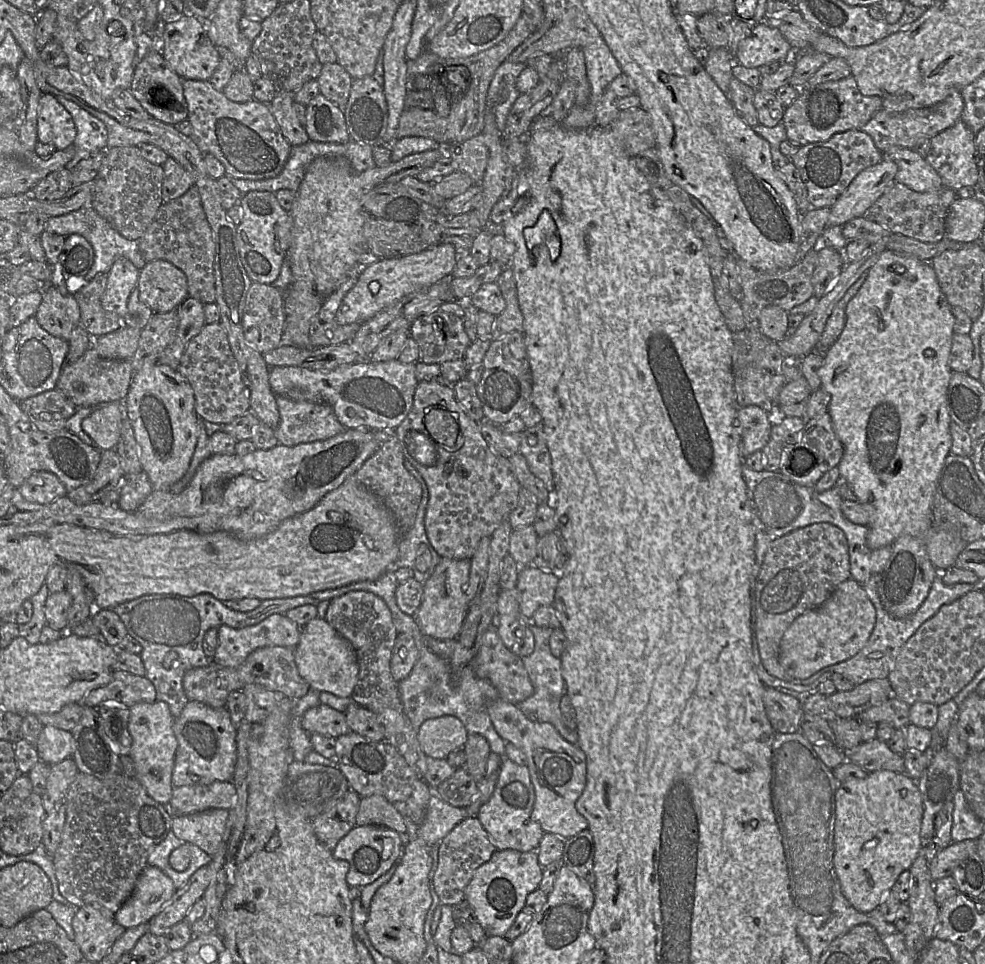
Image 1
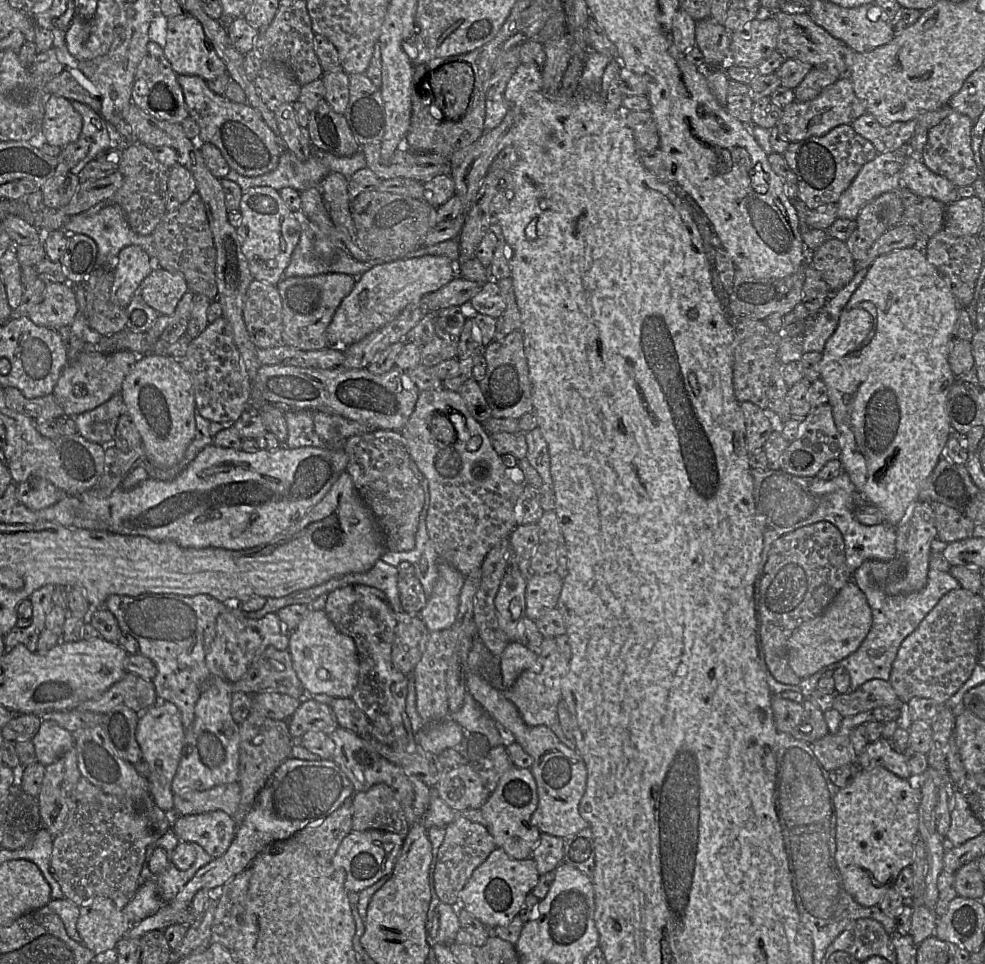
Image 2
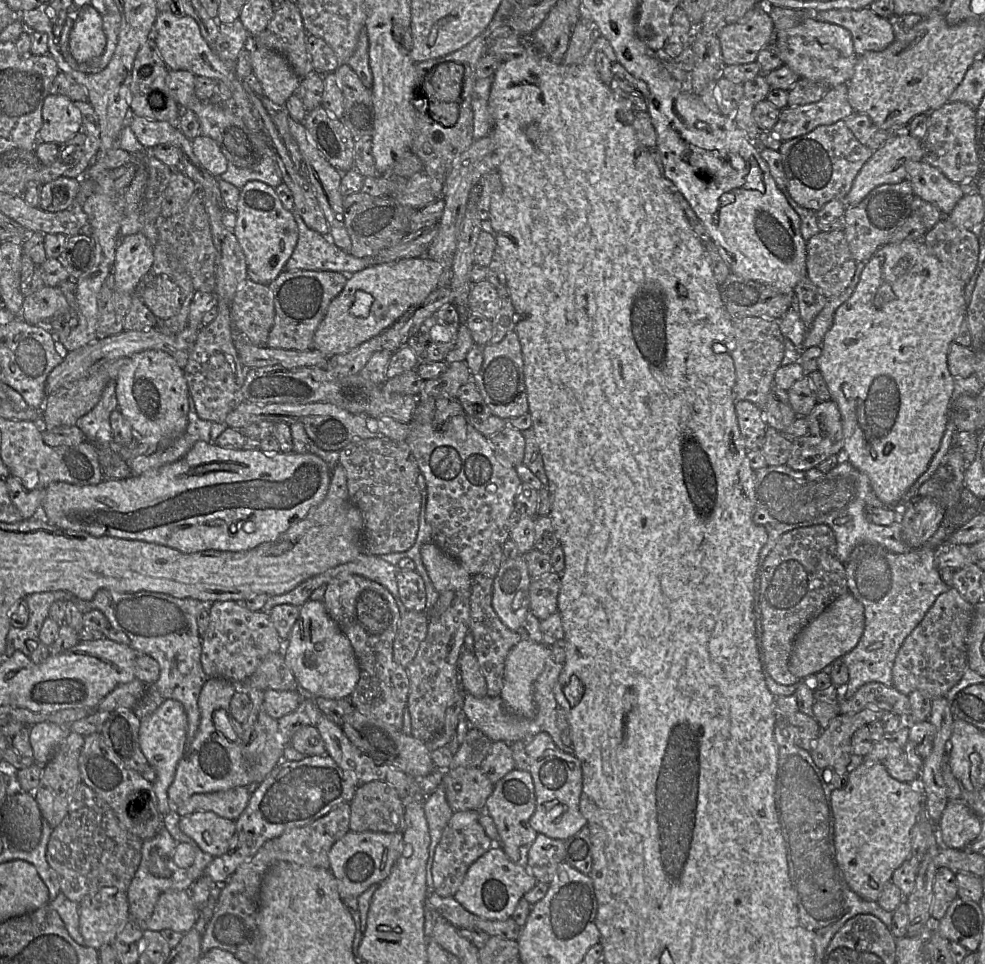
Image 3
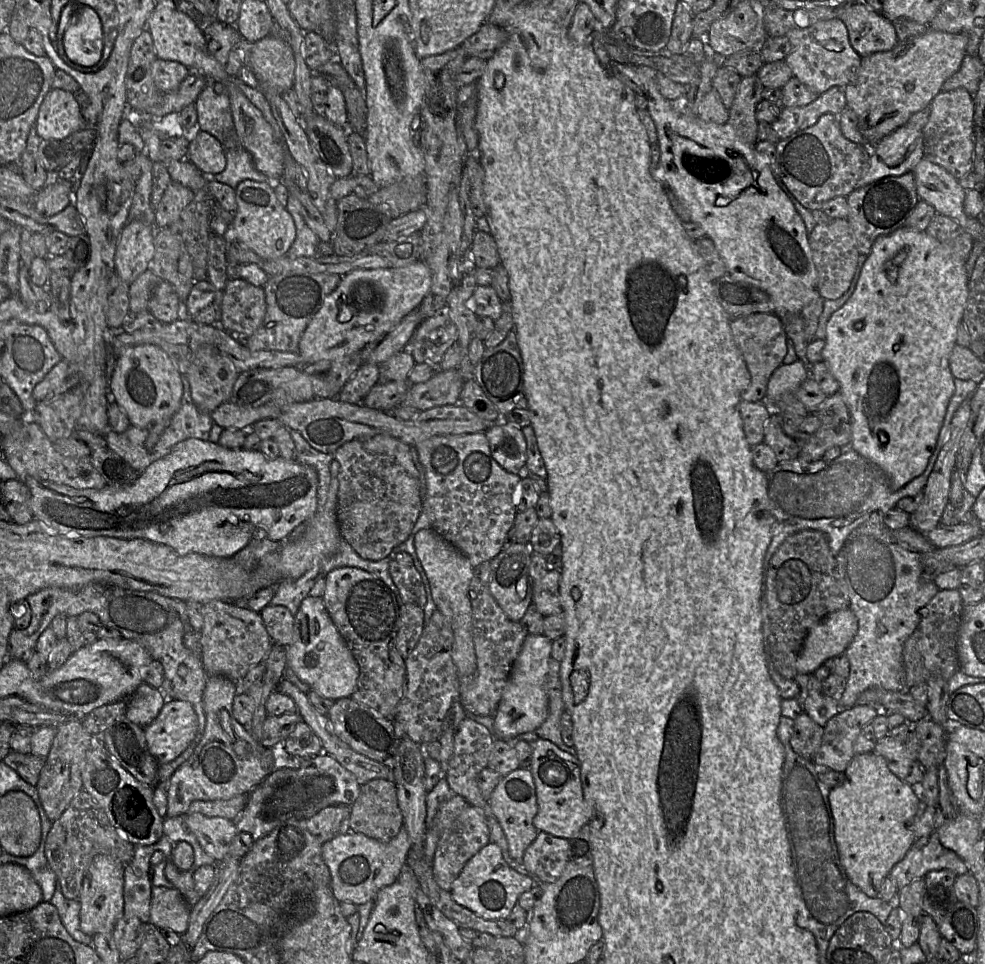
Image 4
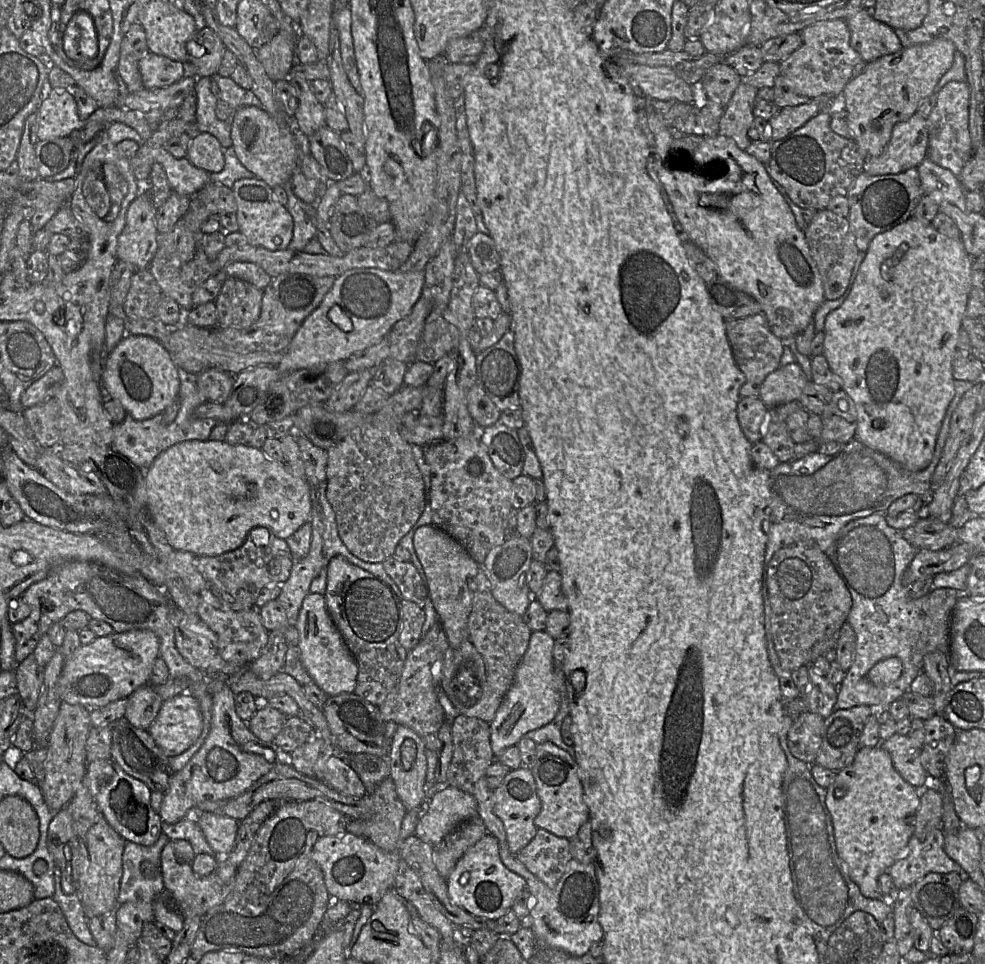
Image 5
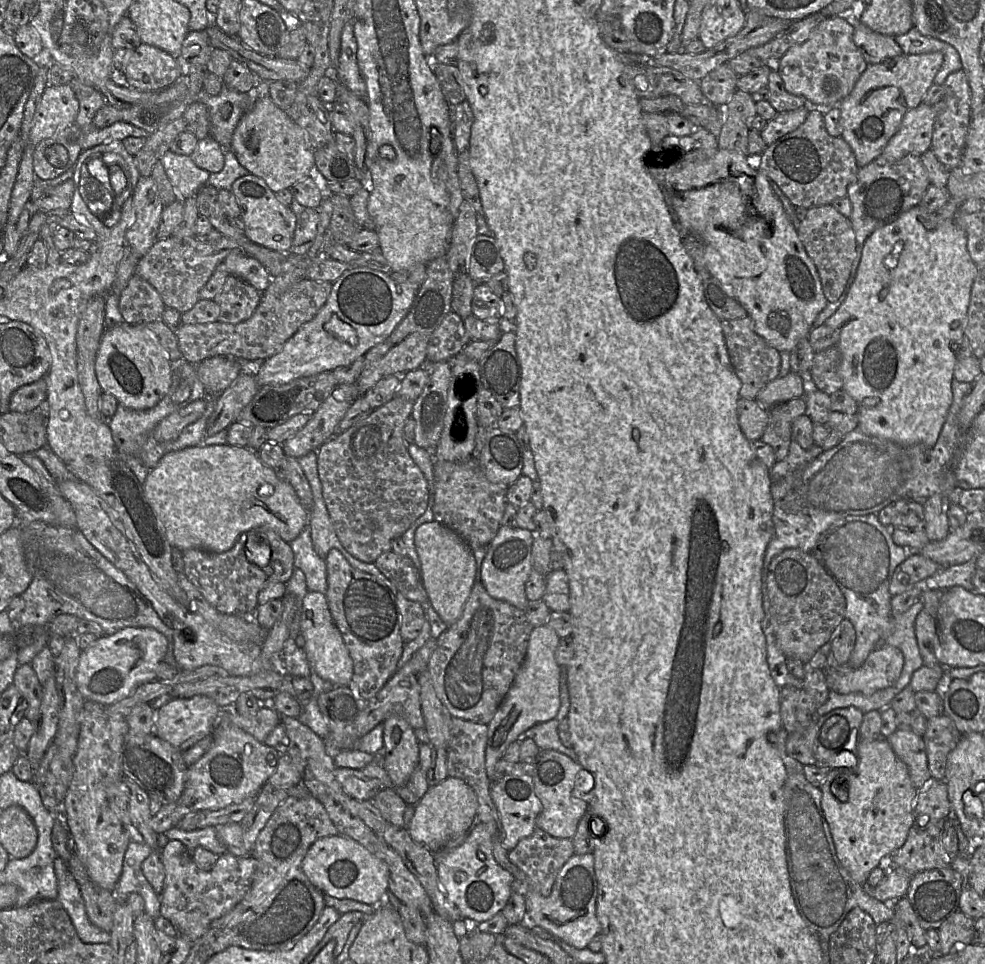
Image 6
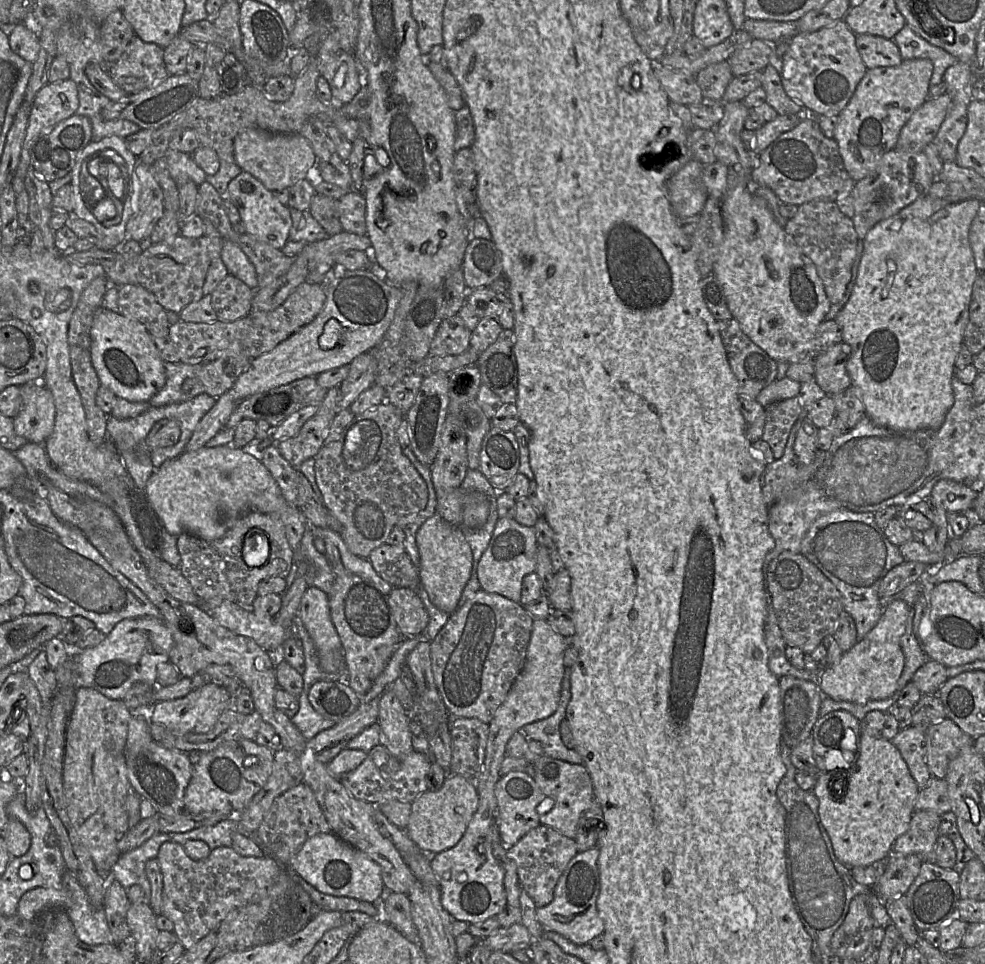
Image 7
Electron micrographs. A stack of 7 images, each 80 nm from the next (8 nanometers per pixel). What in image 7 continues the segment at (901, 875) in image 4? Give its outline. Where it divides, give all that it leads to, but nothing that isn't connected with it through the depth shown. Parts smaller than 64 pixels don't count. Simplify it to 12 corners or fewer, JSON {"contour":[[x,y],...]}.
{"contour":[[915,811],[891,853],[935,863],[941,815]]}

